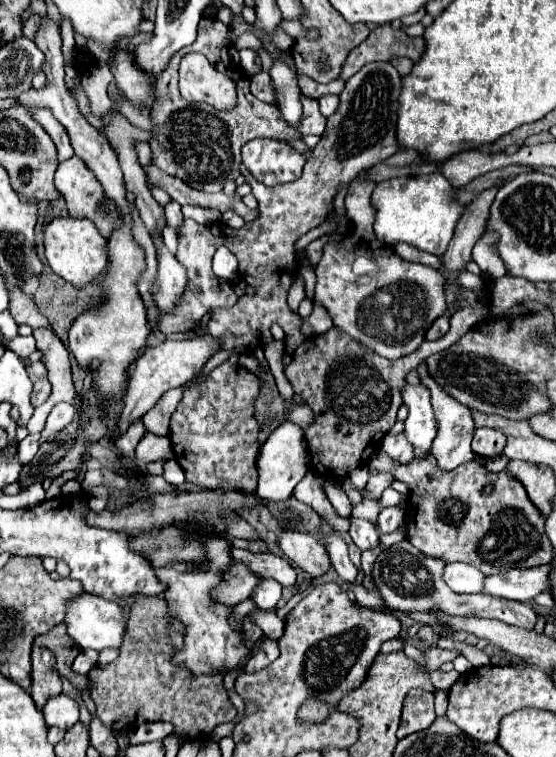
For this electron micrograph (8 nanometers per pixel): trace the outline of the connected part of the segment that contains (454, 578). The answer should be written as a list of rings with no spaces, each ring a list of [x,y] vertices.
[[[449,563],[443,573],[447,585],[457,593],[481,593],[485,575],[467,563]]]

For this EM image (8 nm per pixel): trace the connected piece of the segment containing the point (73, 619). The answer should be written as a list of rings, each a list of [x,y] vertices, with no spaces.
[[[83,593],[83,595],[79,595],[79,597],[69,601],[65,625],[67,625],[69,637],[81,649],[95,649],[95,651],[121,649],[121,643],[123,643],[123,637],[125,637],[125,629],[127,629],[125,621],[123,621],[123,609],[117,603],[105,601],[103,597],[89,595],[89,593]]]

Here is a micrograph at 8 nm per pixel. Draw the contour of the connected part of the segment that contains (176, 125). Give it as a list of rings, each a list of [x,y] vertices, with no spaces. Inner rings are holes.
[[[202,18],[198,25],[197,37],[194,43],[184,47],[173,55],[173,61],[169,63],[169,69],[165,69],[161,81],[157,81],[157,99],[151,107],[151,157],[153,165],[165,171],[167,175],[179,177],[189,187],[207,191],[207,193],[219,193],[223,189],[223,183],[227,179],[239,177],[239,165],[241,165],[241,147],[259,137],[271,137],[290,141],[291,137],[297,137],[293,129],[289,129],[281,121],[281,113],[277,105],[263,103],[257,97],[253,97],[250,91],[250,81],[245,73],[239,73],[235,65],[231,65],[231,59],[225,59],[225,45],[227,45],[227,27],[214,18]],[[199,52],[207,55],[209,63],[231,77],[237,85],[237,105],[227,111],[215,111],[215,107],[195,107],[197,103],[187,103],[179,93],[179,63],[183,55]]]

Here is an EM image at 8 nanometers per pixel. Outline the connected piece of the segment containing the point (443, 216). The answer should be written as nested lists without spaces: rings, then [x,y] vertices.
[[[435,171],[431,175],[417,175],[417,177],[397,177],[397,179],[389,179],[389,181],[381,181],[377,183],[373,195],[371,195],[373,207],[377,209],[375,213],[375,235],[379,241],[393,245],[393,243],[407,243],[413,245],[419,251],[427,251],[433,255],[443,255],[447,251],[447,245],[455,233],[457,221],[461,219],[461,215],[465,213],[465,205],[461,205],[455,199],[455,191],[449,185],[449,181],[443,177],[443,173]]]

